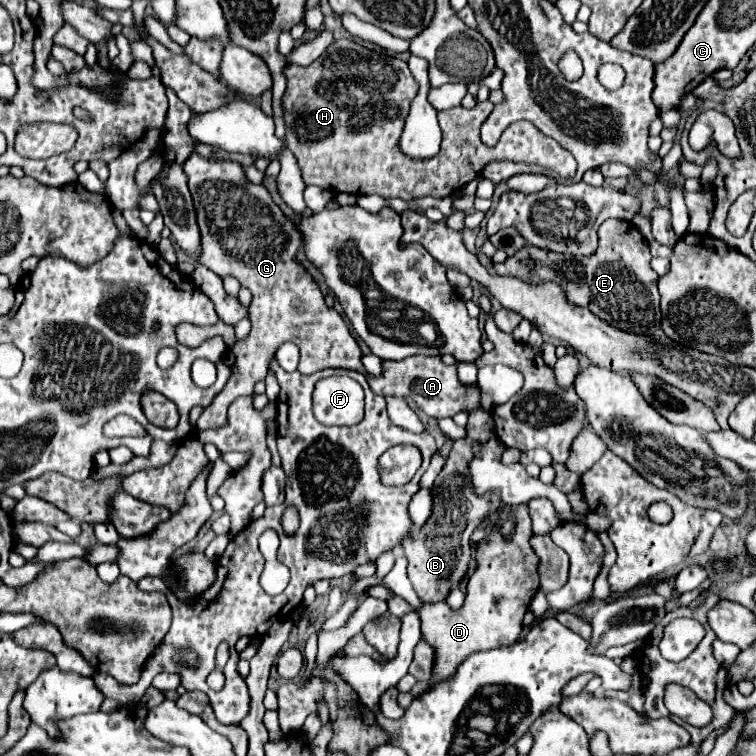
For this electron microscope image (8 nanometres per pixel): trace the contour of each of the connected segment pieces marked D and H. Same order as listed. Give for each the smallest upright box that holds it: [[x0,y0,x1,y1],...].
[[418,505,540,683],[284,39,576,199]]

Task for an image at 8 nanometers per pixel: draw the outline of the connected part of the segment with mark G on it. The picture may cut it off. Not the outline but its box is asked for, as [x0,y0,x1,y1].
[184,153,366,431]

